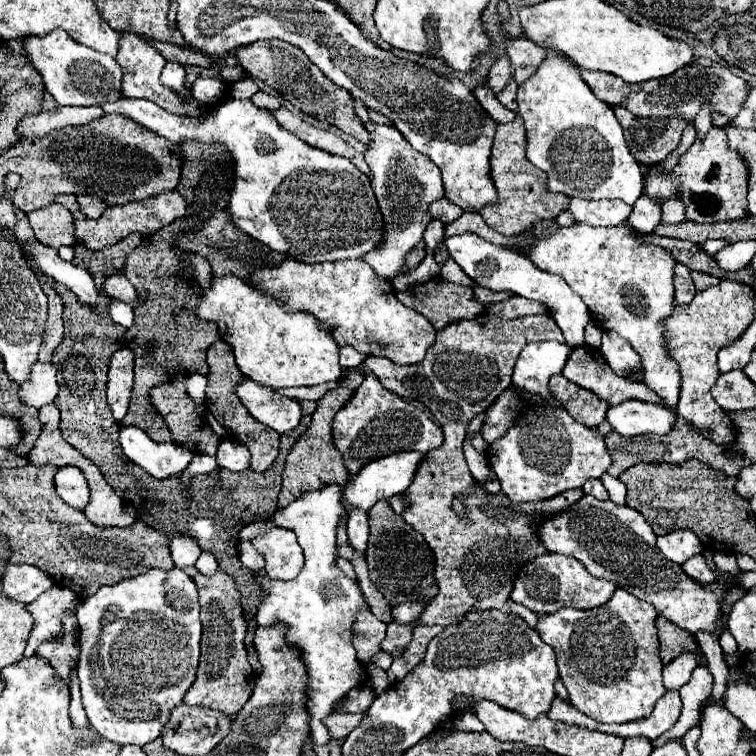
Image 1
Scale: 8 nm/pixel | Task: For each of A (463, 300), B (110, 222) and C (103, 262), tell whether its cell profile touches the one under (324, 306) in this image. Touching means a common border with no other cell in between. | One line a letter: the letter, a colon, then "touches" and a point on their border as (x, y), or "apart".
A: touches (415, 311)
B: apart
C: apart

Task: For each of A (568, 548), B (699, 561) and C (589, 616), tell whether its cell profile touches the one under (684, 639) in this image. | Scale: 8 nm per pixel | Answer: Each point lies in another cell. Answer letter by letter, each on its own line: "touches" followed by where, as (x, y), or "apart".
A: touches (676, 624)
B: apart
C: touches (658, 641)

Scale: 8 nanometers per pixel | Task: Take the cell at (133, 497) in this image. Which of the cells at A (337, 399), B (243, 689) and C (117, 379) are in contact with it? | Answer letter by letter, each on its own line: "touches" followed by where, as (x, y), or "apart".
A: touches (285, 460)
B: touches (243, 615)
C: touches (106, 386)

